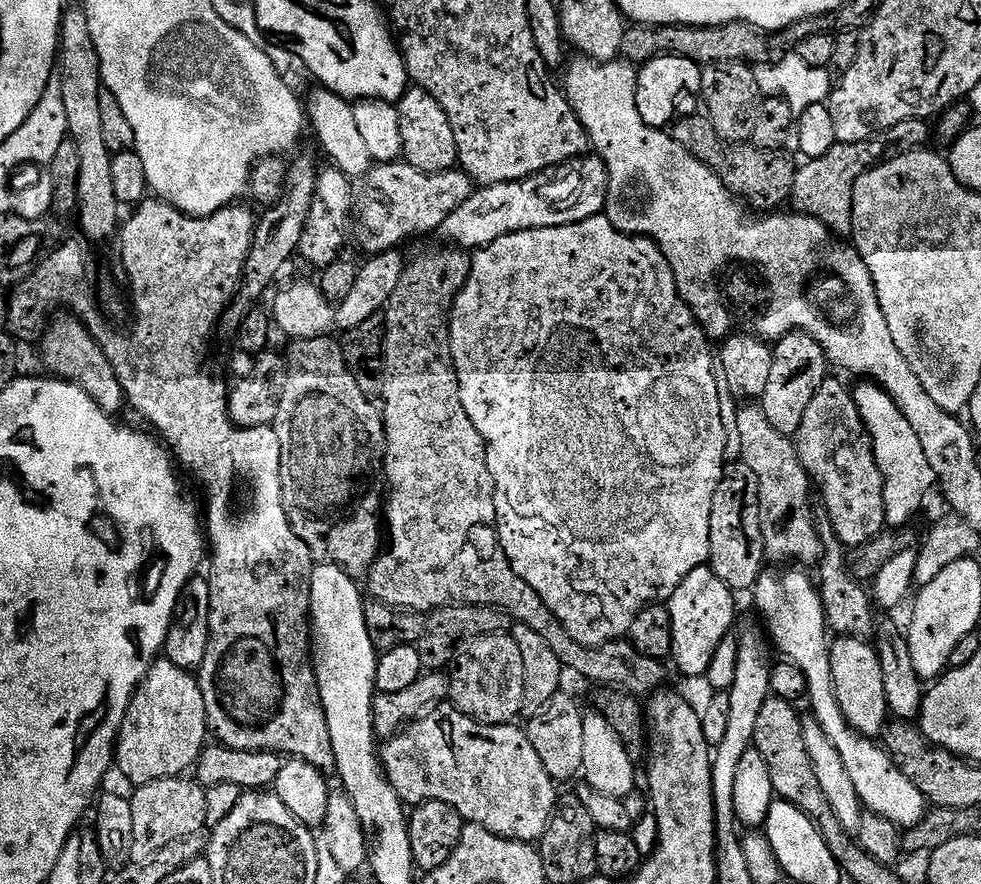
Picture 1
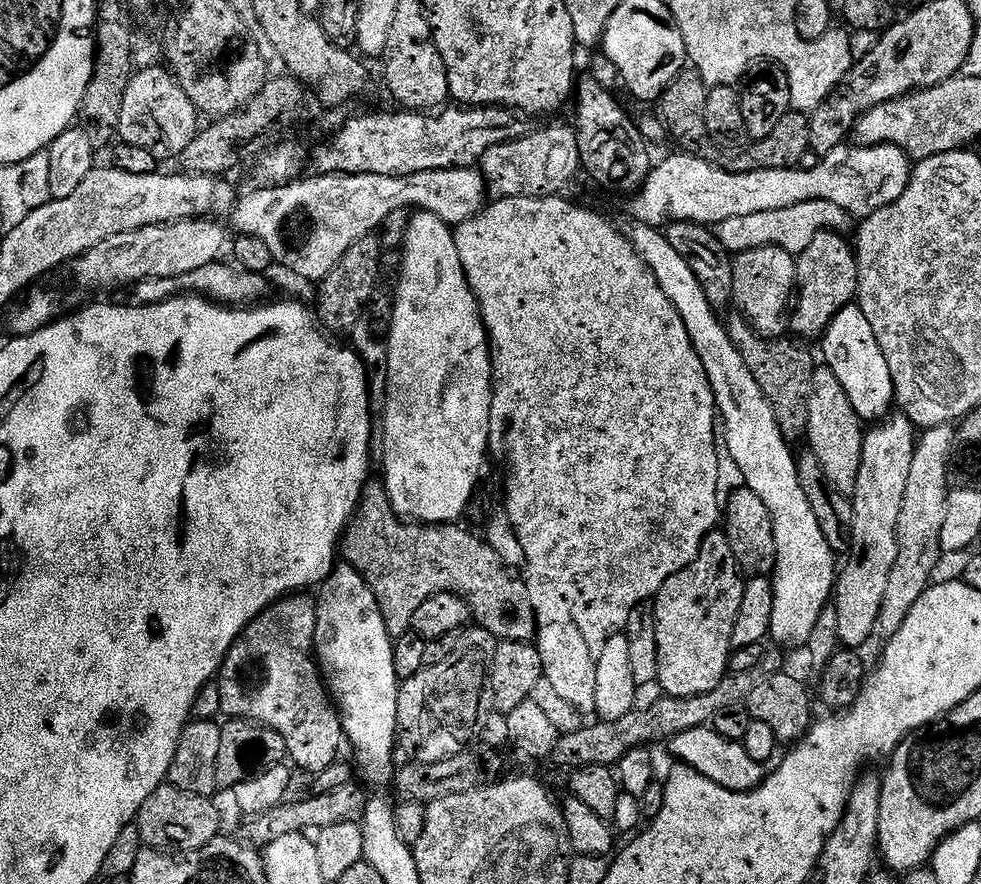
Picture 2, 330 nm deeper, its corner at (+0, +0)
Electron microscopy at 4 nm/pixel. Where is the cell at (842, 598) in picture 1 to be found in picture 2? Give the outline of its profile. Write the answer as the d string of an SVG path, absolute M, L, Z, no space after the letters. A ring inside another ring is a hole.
M733 314L729 320L726 320L726 327L728 336L742 354L746 366L750 366L750 374L754 374L758 386L772 404L776 421L782 430L784 439L795 442L799 436L803 437L808 430L808 403L812 393L812 374L814 371L812 356L804 349L807 347L795 339L792 341L788 340L789 338L761 336L749 324L747 318L739 314Z

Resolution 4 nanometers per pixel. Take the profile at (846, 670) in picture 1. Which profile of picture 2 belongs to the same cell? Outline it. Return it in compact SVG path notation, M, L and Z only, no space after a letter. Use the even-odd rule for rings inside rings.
M903 414L889 415L879 426L869 428L872 429L863 433L862 447L859 449L861 464L856 472L856 493L850 496L852 557L845 568L843 565L839 569L834 589L839 643L848 650L863 649L863 644L874 636L886 582L898 559L898 514L901 513L918 439L916 425L911 424Z

